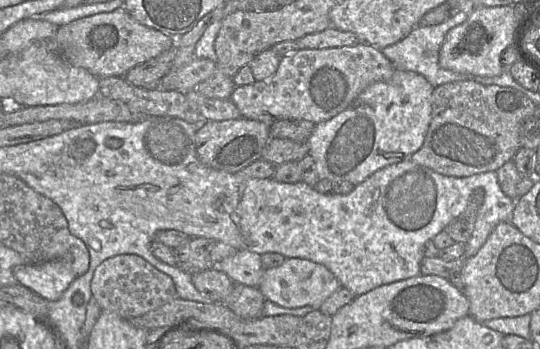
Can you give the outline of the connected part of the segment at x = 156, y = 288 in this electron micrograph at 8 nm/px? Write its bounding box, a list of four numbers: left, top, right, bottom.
[91,254,178,319]

